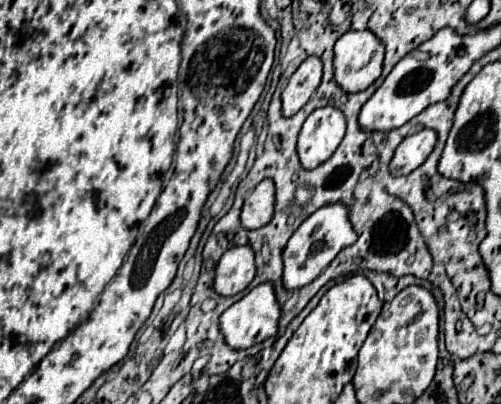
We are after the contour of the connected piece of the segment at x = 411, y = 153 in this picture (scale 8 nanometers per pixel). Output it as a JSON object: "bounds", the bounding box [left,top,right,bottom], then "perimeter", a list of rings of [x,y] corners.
{"bounds":[390,129,436,175],"perimeter":[[[420,129],[418,133],[408,135],[408,139],[404,139],[394,153],[394,159],[390,163],[392,175],[408,175],[416,167],[420,167],[432,153],[434,145],[436,131],[432,129]]]}

